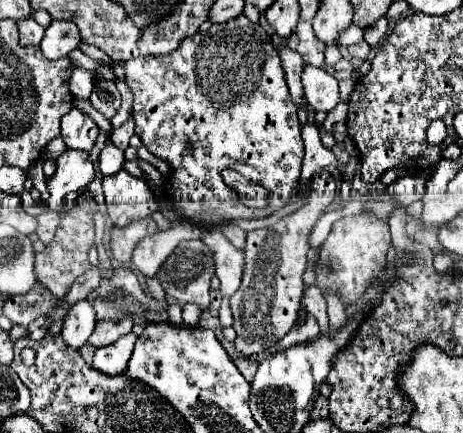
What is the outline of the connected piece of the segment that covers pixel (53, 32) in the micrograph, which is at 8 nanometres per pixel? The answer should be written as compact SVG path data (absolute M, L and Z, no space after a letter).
M53 21L43 35L41 51L47 59L61 59L67 57L79 45L79 31L77 25L71 21Z

